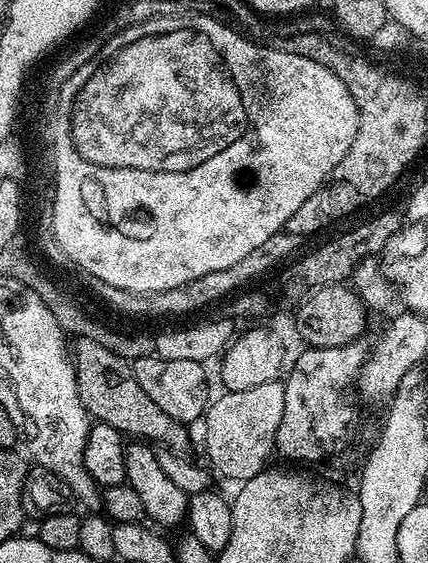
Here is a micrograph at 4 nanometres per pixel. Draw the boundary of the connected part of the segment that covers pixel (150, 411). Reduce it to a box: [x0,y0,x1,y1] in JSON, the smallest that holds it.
[73,338,188,451]

